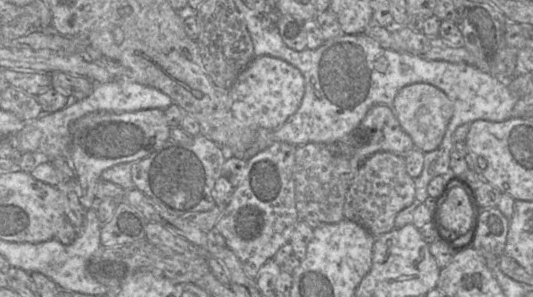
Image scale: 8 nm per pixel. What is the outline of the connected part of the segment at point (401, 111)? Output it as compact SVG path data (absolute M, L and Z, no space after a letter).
M427 83L403 87L397 93L392 108L401 128L411 137L414 147L422 152L430 152L440 146L454 112L454 105L447 95Z

